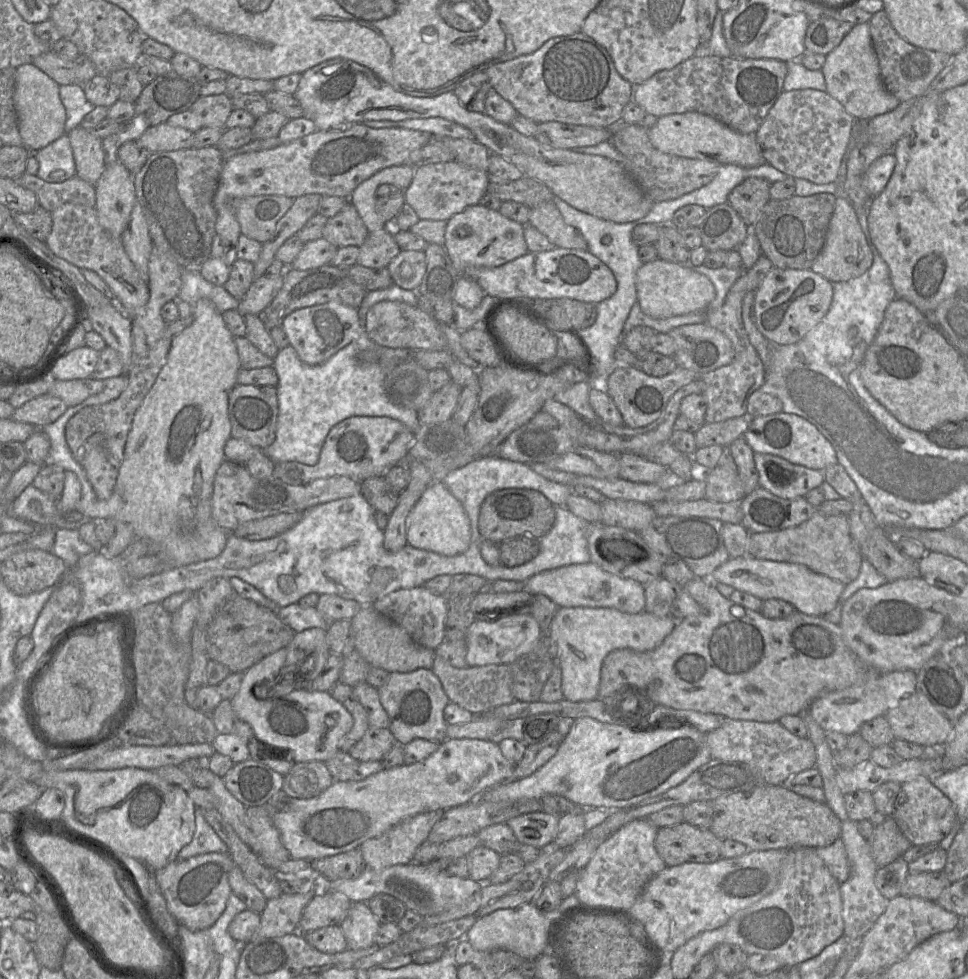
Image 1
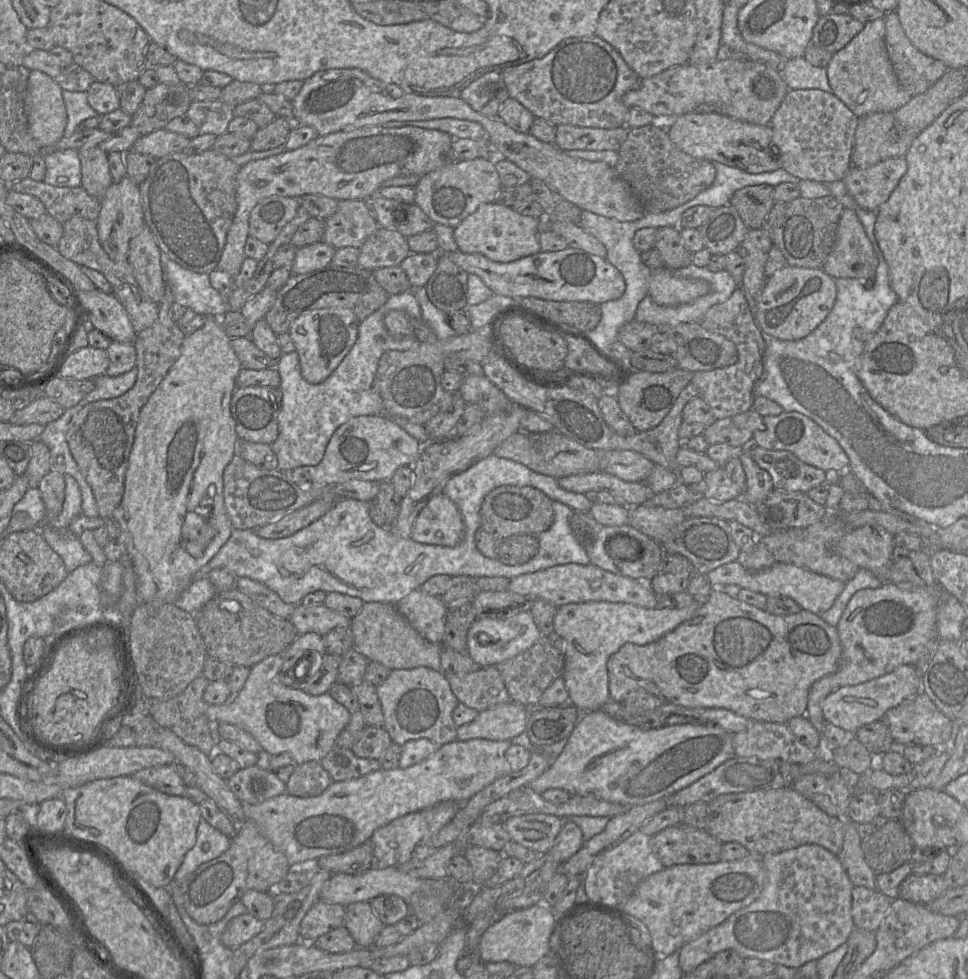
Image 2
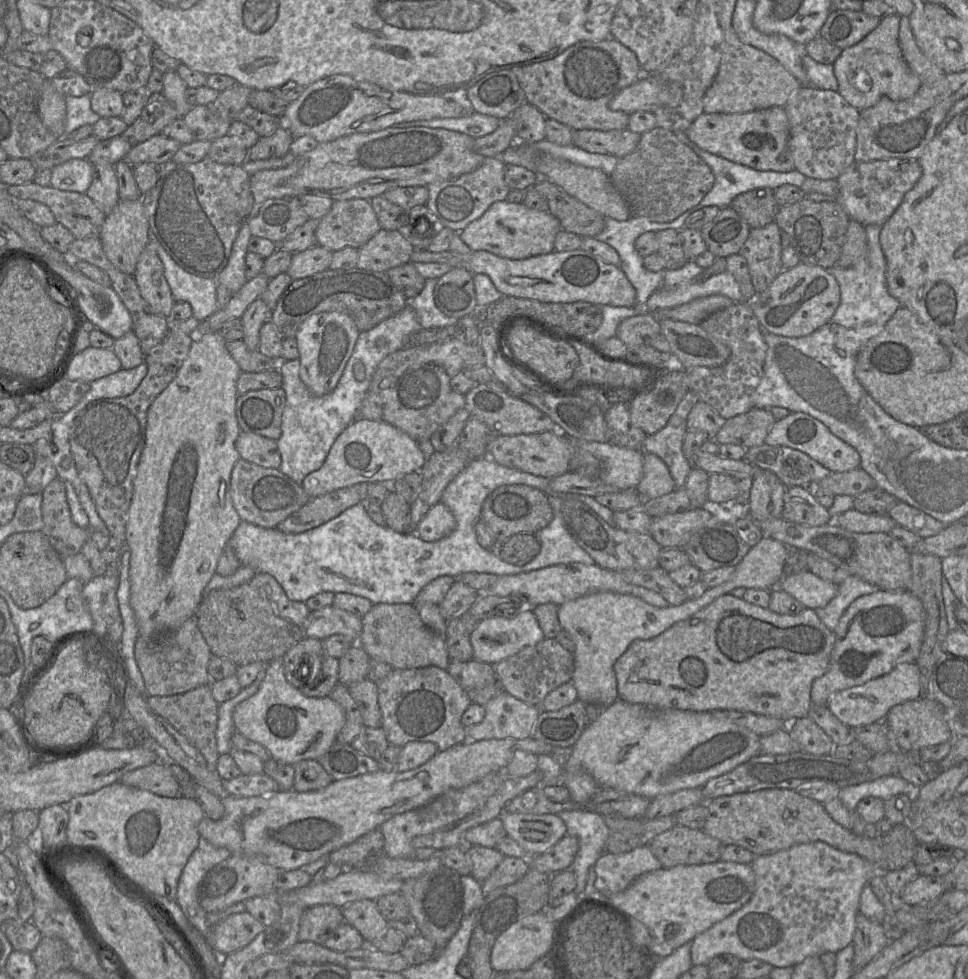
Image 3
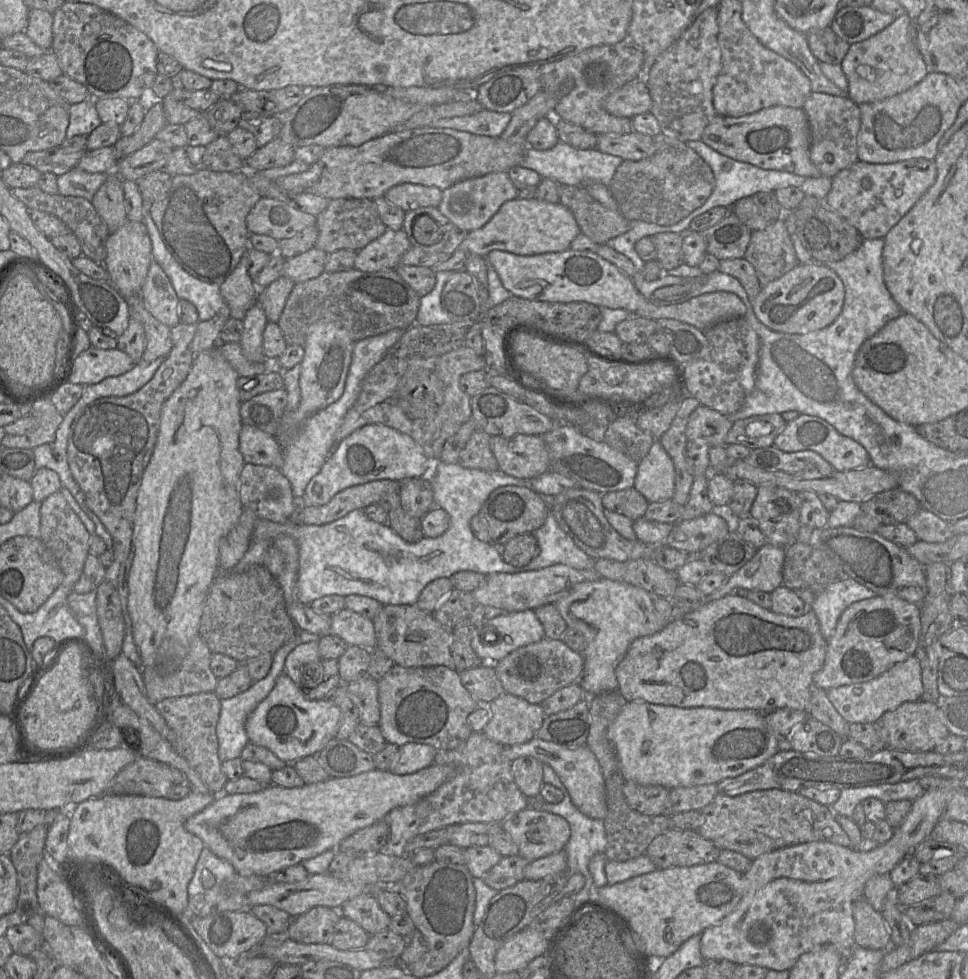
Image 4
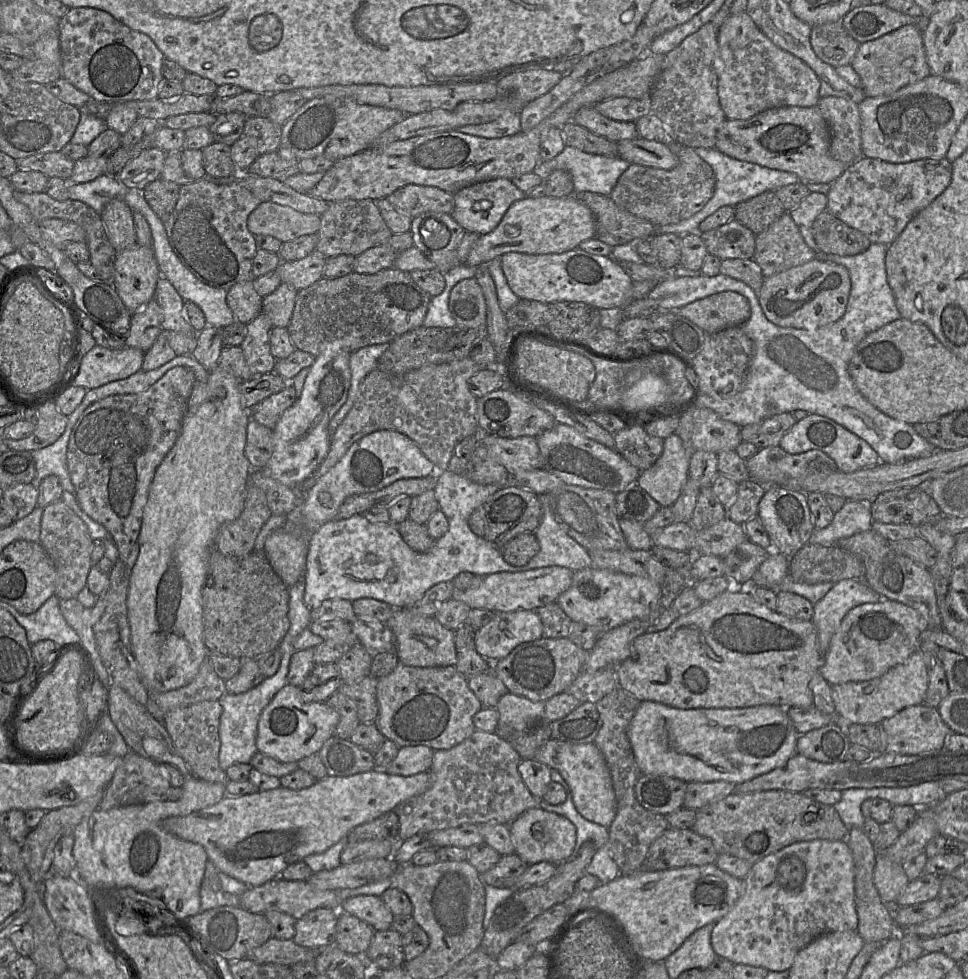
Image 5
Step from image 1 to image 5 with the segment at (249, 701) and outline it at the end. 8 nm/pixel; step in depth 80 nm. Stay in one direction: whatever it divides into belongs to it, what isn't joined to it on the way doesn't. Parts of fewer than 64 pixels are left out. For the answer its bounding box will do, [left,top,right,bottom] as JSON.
[257,683,338,763]

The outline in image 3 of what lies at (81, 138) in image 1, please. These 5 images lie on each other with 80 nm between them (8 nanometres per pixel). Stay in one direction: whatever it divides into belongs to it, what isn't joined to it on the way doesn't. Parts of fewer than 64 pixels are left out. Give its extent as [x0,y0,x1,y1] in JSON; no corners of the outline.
[86,163,120,215]

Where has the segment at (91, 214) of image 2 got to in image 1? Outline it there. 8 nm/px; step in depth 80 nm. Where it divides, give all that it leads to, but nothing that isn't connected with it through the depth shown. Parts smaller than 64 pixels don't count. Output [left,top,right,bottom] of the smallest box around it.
[13,172,95,212]

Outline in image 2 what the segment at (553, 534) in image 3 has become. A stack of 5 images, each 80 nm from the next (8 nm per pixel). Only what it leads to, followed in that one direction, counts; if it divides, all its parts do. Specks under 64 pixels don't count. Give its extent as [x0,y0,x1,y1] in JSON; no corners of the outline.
[197,498,591,605]

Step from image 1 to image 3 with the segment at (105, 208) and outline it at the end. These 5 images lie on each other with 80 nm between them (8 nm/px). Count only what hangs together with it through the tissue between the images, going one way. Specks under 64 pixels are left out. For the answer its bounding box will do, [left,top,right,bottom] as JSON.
[100,198,150,276]

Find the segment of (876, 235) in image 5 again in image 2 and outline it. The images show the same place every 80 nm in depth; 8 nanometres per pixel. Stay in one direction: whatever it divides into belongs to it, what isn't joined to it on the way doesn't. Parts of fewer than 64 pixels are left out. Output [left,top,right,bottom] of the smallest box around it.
[842,157,907,211]

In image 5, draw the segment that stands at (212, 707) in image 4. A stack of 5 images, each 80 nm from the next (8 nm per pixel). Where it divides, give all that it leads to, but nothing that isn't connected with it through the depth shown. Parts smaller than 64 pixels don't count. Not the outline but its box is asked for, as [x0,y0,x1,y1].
[162,701,229,785]

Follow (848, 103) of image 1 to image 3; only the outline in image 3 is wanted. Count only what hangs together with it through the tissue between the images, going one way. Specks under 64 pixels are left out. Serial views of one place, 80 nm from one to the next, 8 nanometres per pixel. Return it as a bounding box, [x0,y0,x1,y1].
[833,14,921,111]

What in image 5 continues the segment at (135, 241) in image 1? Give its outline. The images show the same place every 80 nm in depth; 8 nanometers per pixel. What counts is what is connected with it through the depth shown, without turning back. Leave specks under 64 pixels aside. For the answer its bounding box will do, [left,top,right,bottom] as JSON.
[154,276,198,337]

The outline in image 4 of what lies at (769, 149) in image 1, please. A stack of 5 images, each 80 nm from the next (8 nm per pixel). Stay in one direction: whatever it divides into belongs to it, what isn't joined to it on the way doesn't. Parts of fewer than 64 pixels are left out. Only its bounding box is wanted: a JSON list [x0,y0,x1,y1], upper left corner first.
[802,92,859,179]

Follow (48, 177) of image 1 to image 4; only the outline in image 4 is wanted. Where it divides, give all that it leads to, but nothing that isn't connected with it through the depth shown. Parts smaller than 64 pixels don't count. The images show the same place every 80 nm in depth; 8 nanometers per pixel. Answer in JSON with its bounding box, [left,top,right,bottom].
[57,167,106,202]

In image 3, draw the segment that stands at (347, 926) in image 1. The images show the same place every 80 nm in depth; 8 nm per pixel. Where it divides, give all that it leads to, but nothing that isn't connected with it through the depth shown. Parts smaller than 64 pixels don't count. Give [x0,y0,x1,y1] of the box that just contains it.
[342,900,388,944]

